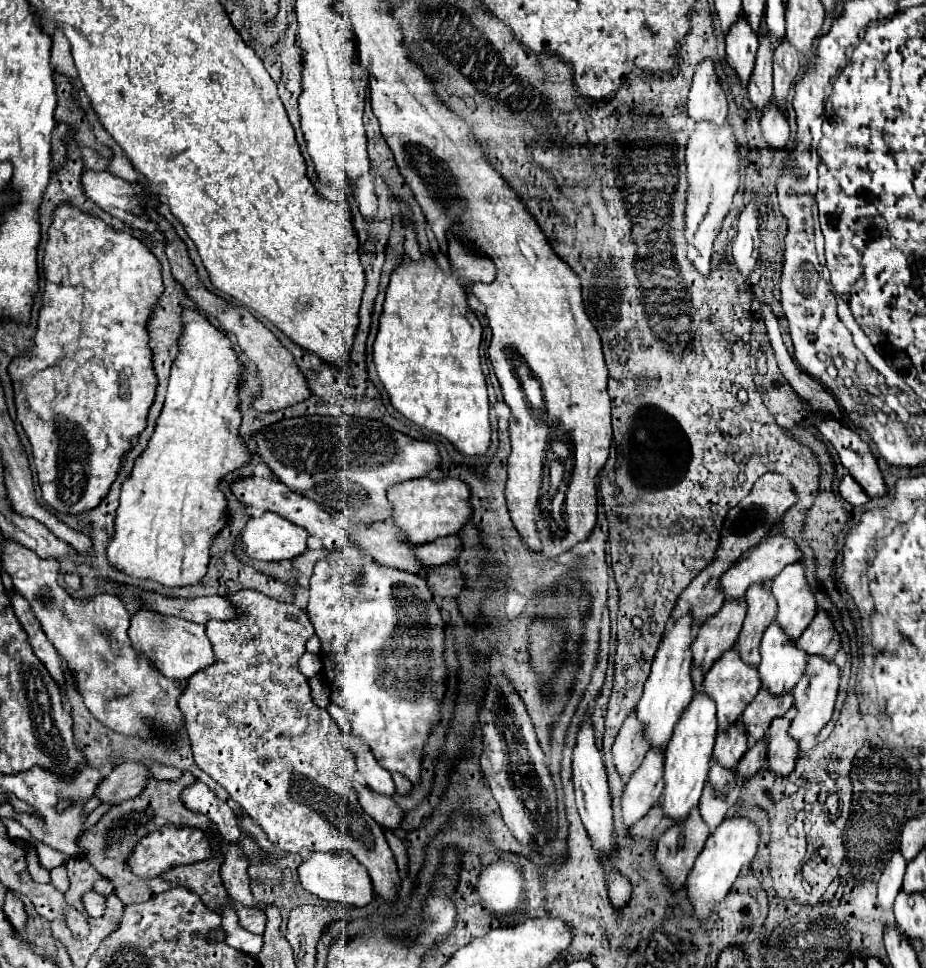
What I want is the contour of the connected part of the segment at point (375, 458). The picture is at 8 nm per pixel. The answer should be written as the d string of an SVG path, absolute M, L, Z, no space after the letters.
M318 415L282 419L262 429L256 439L264 463L284 485L320 505L338 509L352 521L390 519L392 505L386 499L386 491L396 483L424 477L440 465L440 453L434 443L416 441L374 419Z

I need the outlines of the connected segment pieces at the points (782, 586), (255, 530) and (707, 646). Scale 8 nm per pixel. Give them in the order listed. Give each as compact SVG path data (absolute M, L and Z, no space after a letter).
M786 565L782 573L772 579L770 591L778 599L776 621L782 625L790 639L798 639L816 615L816 599L810 591L804 565Z
M276 513L252 517L244 527L244 547L250 559L282 561L294 559L306 551L308 533L300 525L282 519Z
M740 597L738 601L726 601L714 617L708 617L692 643L694 663L700 663L702 669L708 671L724 651L734 647L744 623L744 615L746 599Z

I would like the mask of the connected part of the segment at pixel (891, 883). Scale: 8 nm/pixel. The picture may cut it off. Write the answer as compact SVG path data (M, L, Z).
M896 851L890 857L890 861L886 863L882 877L878 881L878 901L880 901L880 907L886 911L890 911L894 907L898 889L902 889L904 869L906 869L906 859L902 857L902 851Z

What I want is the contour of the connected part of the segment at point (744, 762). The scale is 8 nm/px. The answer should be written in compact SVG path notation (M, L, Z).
M766 739L760 741L760 743L754 743L754 745L744 753L744 757L740 759L740 763L736 765L734 771L736 771L738 777L750 779L754 773L760 771L764 759L766 759Z

